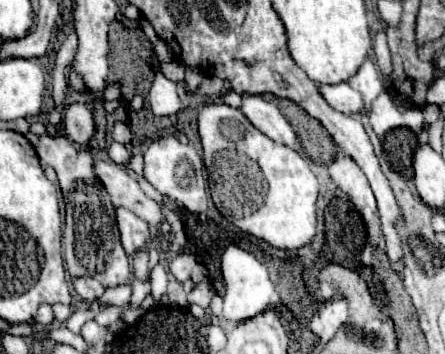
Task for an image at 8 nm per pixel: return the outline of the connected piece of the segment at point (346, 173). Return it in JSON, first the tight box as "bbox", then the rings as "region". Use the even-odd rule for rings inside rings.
{"bbox":[328,152,380,238],"region":[[[338,152],[334,162],[328,164],[328,172],[336,186],[350,196],[354,202],[356,210],[362,214],[366,224],[372,224],[374,238],[380,232],[380,218],[378,218],[378,208],[376,208],[376,198],[372,194],[372,188],[364,176],[364,172],[356,166],[352,158],[348,158],[344,152]],[[378,224],[378,226],[376,226]]]}

